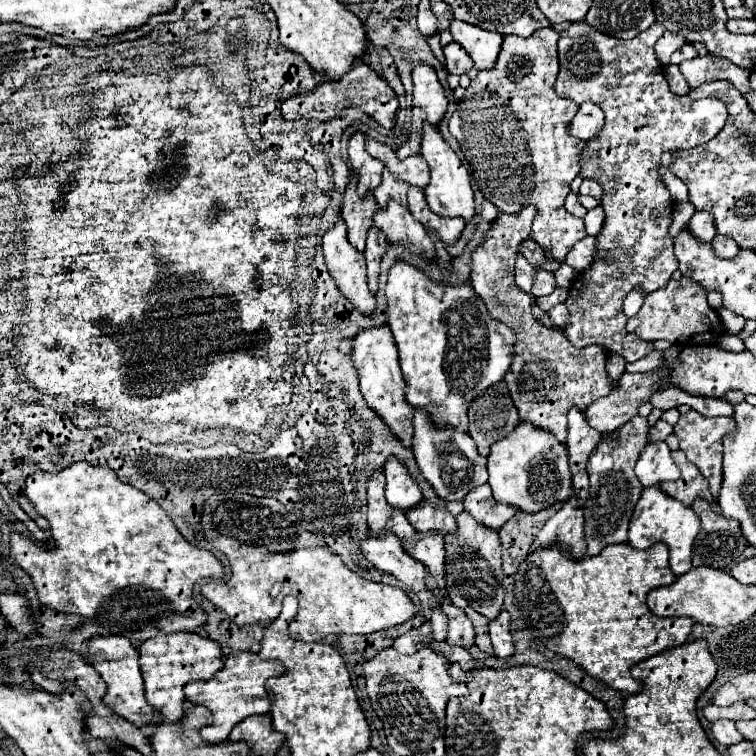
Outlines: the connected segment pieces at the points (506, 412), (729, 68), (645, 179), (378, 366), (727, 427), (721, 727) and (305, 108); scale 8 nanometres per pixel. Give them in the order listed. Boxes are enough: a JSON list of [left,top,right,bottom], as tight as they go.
[[470,381,518,455],[680,55,750,95],[556,21,728,363],[352,325,414,449],[674,409,734,495],[712,719,744,747],[282,59,398,129]]

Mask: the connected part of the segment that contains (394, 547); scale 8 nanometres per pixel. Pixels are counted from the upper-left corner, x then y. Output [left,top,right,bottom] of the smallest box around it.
[360,533,428,593]

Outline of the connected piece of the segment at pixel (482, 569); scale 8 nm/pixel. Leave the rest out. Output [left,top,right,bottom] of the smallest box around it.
[446,511,504,621]

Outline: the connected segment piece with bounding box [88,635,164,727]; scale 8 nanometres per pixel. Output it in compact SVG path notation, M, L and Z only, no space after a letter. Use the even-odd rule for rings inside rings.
M110 635L110 637L94 637L90 641L90 651L88 651L88 661L92 667L102 675L102 679L108 685L106 701L108 707L114 709L120 717L130 721L136 727L144 725L158 725L164 721L162 713L152 707L146 697L144 697L144 687L142 687L142 673L138 665L138 649L130 645L130 639L124 635Z

